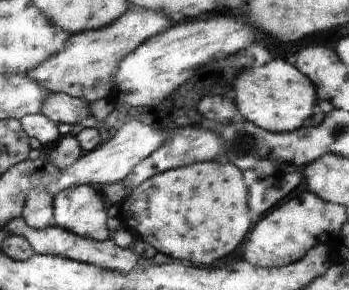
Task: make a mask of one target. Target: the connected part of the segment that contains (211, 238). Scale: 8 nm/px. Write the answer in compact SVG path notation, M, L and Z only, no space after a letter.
M215 159L179 166L147 179L139 187L135 187L128 197L129 207L133 207L131 213L133 219L137 221L140 239L145 239L156 252L164 253L170 259L191 261L205 267L209 267L217 259L227 257L239 247L239 243L245 239L245 235L251 229L251 217L247 207L249 195L243 175L236 164Z

